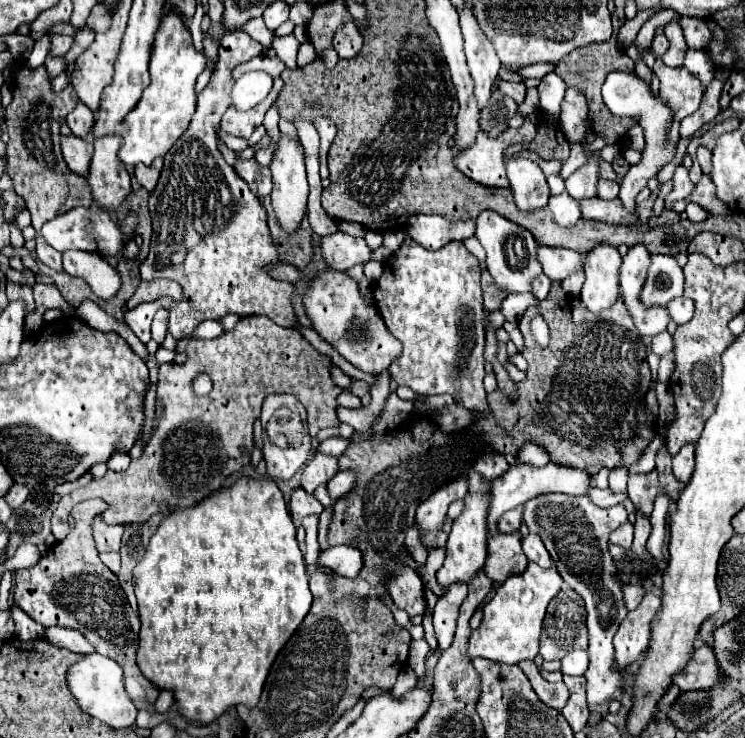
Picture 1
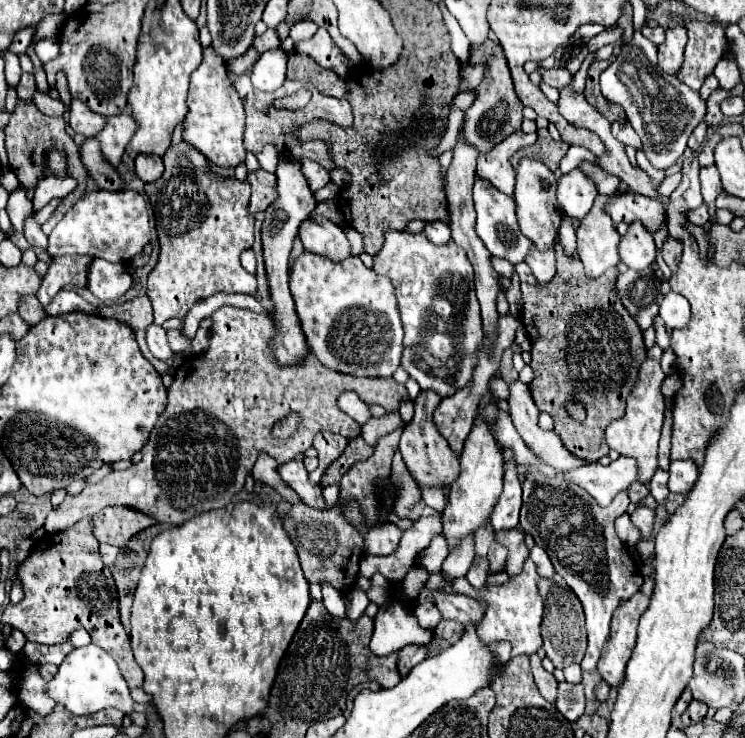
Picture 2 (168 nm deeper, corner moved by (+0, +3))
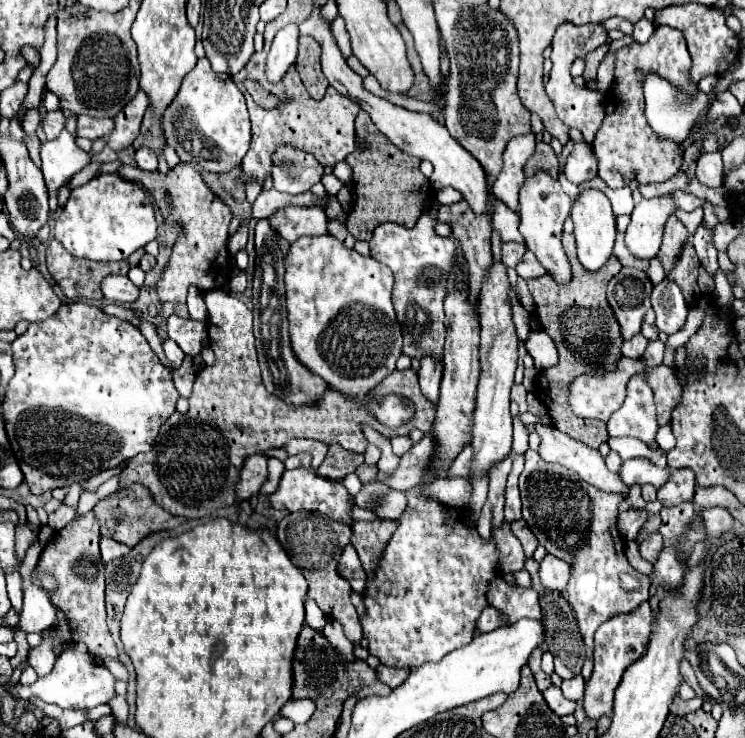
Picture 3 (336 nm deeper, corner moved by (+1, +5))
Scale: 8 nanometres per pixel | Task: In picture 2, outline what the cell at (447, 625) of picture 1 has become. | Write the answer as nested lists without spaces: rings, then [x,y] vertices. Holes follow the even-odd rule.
[[[465,536],[453,550],[449,550],[449,556],[443,562],[443,574],[451,578],[461,578],[471,568],[471,562],[475,558],[475,540],[473,536]]]

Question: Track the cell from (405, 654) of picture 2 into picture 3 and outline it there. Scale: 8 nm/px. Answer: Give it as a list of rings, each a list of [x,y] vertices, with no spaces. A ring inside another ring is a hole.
[[[382,664],[382,666],[376,668],[376,672],[378,672],[378,678],[384,684],[388,684],[390,688],[396,688],[396,686],[400,686],[408,678],[410,668],[392,668],[392,666],[384,666]]]

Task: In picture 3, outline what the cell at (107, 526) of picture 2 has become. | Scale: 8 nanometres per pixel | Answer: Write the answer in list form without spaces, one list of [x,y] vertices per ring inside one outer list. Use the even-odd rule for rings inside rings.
[[[134,484],[130,488],[126,488],[120,494],[110,494],[108,498],[100,500],[94,508],[94,514],[100,522],[100,534],[106,538],[112,538],[120,544],[126,546],[136,546],[146,534],[156,532],[156,530],[168,530],[168,528],[176,528],[178,524],[184,522],[184,518],[176,518],[170,512],[162,510],[150,496],[148,488],[144,488],[142,484]]]

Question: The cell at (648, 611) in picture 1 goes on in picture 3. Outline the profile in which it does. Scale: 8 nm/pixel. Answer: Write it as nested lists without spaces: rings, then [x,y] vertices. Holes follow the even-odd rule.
[[[642,602],[636,610],[628,614],[616,614],[616,618],[610,618],[604,622],[594,636],[594,672],[590,676],[590,682],[586,682],[586,692],[584,692],[584,710],[588,718],[600,718],[604,714],[610,714],[612,710],[612,700],[614,700],[614,690],[622,680],[624,670],[642,656],[648,636],[650,636],[650,626],[652,626],[652,610],[648,602]]]

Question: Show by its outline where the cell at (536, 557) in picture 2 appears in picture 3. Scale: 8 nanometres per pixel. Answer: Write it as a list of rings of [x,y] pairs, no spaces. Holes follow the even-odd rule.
[[[550,554],[540,562],[540,582],[550,590],[564,590],[570,578],[570,566]]]

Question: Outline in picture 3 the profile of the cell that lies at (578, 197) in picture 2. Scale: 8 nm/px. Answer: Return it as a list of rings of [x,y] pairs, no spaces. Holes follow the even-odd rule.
[[[576,144],[572,154],[568,156],[566,168],[564,168],[566,178],[572,184],[582,184],[592,180],[598,172],[596,172],[596,158],[592,154],[592,146],[590,144]]]

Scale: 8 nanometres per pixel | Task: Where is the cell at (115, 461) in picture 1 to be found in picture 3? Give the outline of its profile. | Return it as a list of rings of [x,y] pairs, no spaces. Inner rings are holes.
[[[79,483],[72,484],[67,490],[65,504],[74,506],[74,508],[77,507],[82,492],[83,490]]]

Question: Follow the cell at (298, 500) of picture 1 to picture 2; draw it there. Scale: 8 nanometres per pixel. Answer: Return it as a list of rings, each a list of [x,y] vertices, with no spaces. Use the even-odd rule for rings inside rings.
[[[261,454],[253,466],[253,478],[255,482],[267,484],[271,488],[275,488],[285,500],[289,500],[291,504],[297,504],[301,500],[297,500],[297,494],[281,480],[279,472],[277,472],[277,462],[273,458],[269,458],[267,454]]]

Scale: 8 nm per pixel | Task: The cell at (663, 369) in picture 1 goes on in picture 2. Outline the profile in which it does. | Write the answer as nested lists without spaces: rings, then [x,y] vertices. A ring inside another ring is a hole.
[[[656,318],[653,323],[656,330],[656,343],[665,351],[670,346],[670,335],[666,332],[665,326],[659,318]]]

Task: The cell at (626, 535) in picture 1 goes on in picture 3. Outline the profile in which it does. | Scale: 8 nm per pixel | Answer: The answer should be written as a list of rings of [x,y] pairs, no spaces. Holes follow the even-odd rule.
[[[628,510],[628,512],[620,512],[618,518],[618,530],[626,540],[636,540],[642,524],[646,522],[646,512],[642,510]]]

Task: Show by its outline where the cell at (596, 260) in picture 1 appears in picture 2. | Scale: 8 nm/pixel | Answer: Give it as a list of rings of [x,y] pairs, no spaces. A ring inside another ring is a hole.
[[[599,194],[577,228],[577,252],[589,278],[599,278],[619,262],[617,246],[621,236],[617,234],[611,216],[605,212],[607,202],[609,198]]]

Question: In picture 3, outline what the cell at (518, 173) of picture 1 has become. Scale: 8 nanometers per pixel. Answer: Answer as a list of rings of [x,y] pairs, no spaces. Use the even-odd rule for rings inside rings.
[[[536,170],[532,176],[528,176],[520,188],[520,234],[526,240],[526,248],[536,254],[536,258],[542,262],[546,272],[550,272],[556,282],[564,284],[570,280],[570,264],[566,260],[560,236],[562,236],[562,224],[570,216],[572,200],[564,194],[560,182],[552,178],[544,170]]]

